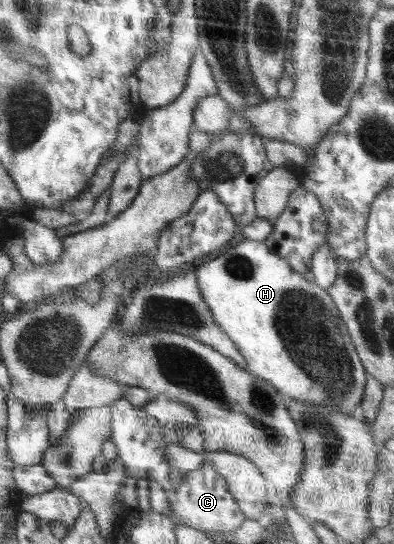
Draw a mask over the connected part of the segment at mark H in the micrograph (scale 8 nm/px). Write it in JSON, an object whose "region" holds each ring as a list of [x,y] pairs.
{"region":[[[245,239],[238,243],[236,247],[225,251],[220,256],[209,262],[204,262],[197,270],[198,287],[201,291],[201,296],[206,302],[210,310],[212,319],[222,328],[222,331],[234,342],[240,353],[246,360],[248,370],[269,382],[273,388],[276,388],[279,393],[286,395],[292,399],[297,399],[300,402],[308,402],[317,406],[328,406],[335,410],[344,412],[346,415],[355,415],[359,410],[359,403],[364,397],[363,393],[367,382],[367,371],[355,350],[353,341],[349,336],[346,324],[339,316],[339,311],[336,309],[335,303],[331,295],[326,290],[321,290],[315,282],[310,282],[304,278],[304,275],[294,271],[290,264],[280,254],[270,250],[263,241],[253,241]]]}

